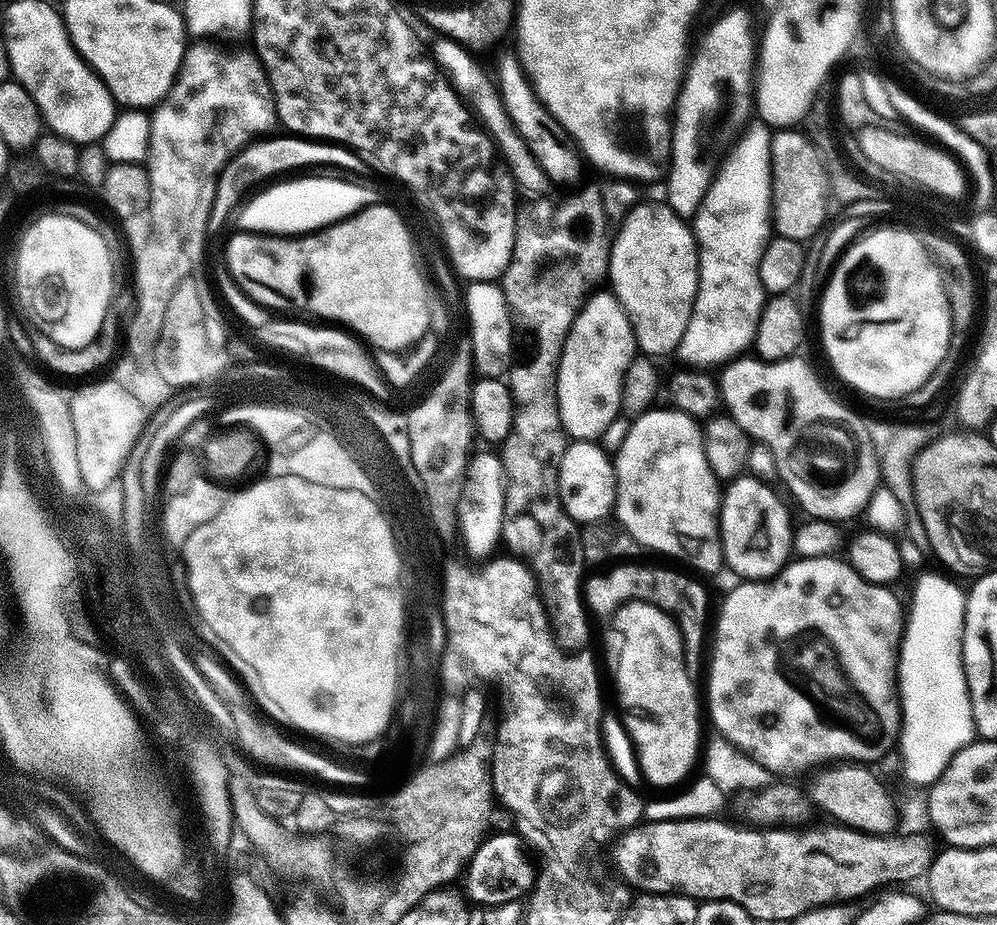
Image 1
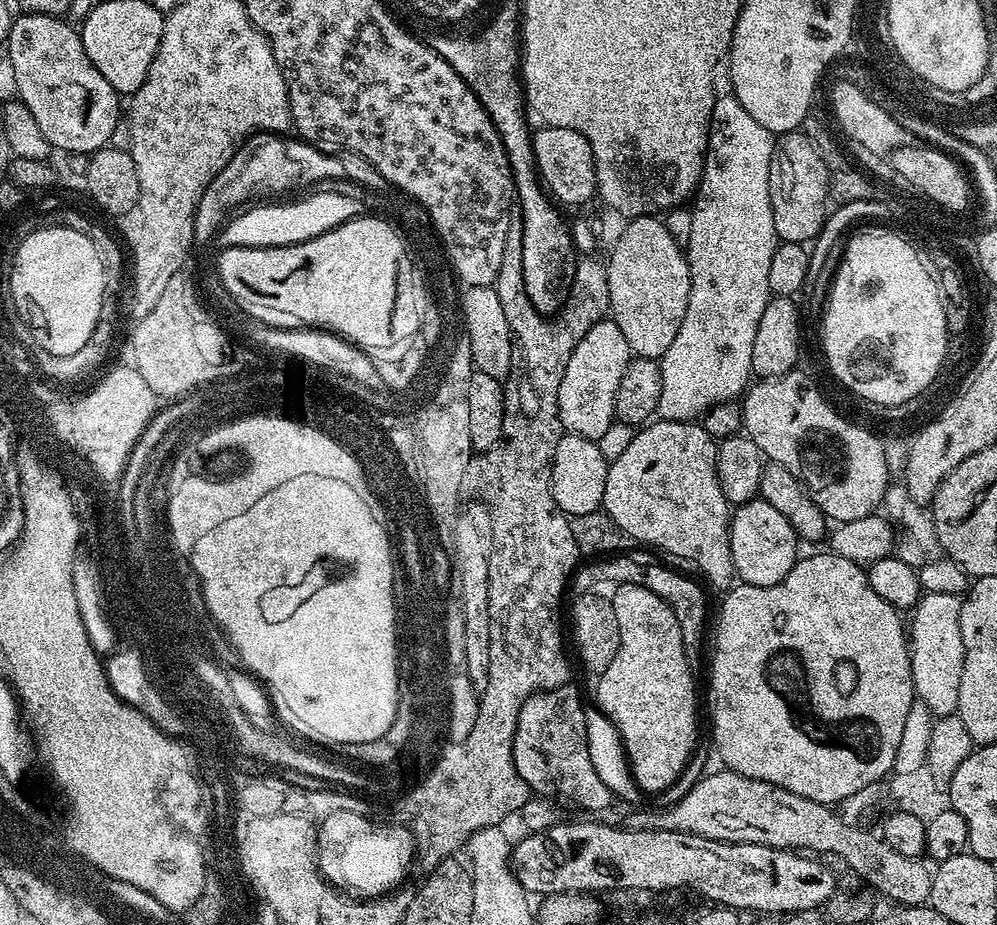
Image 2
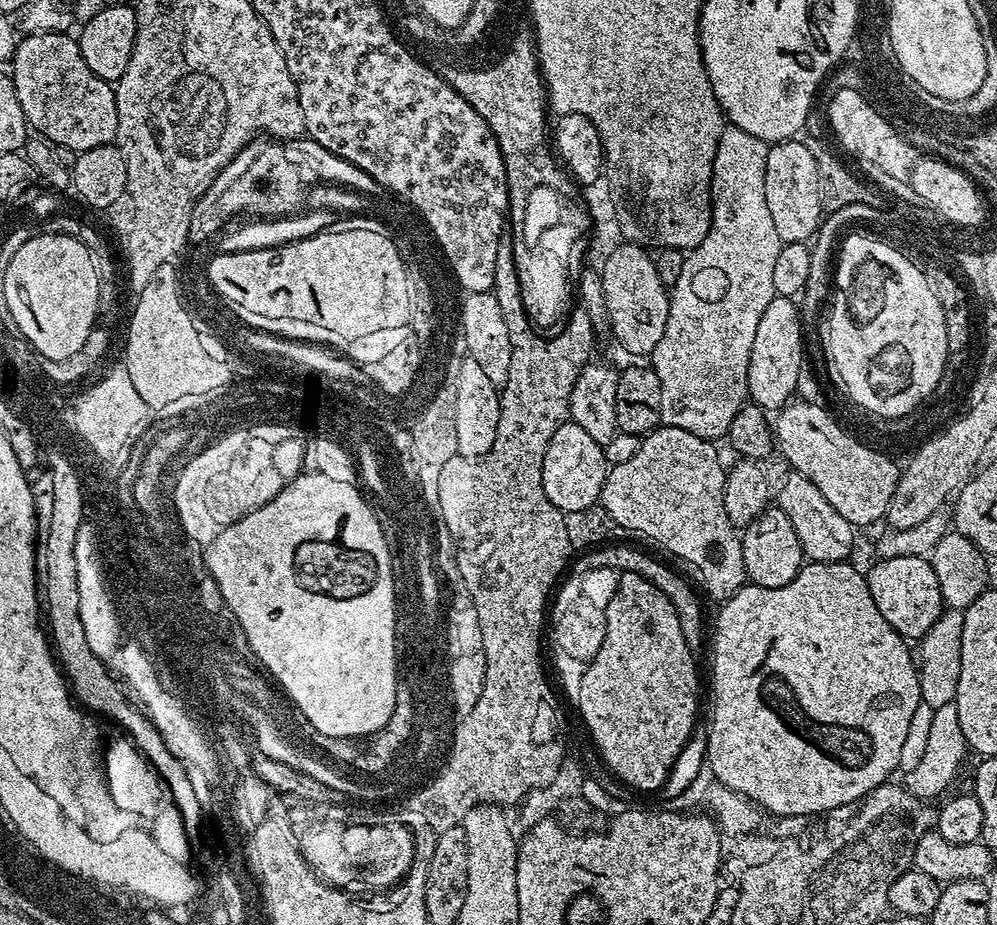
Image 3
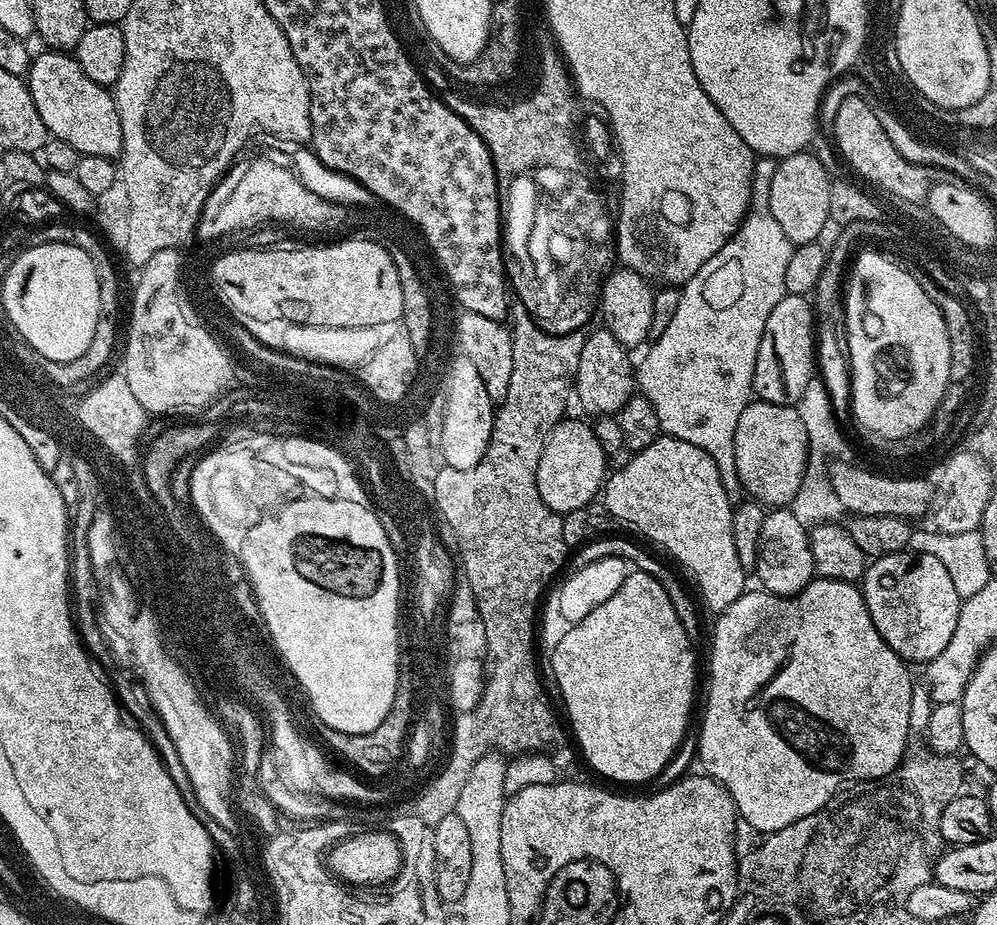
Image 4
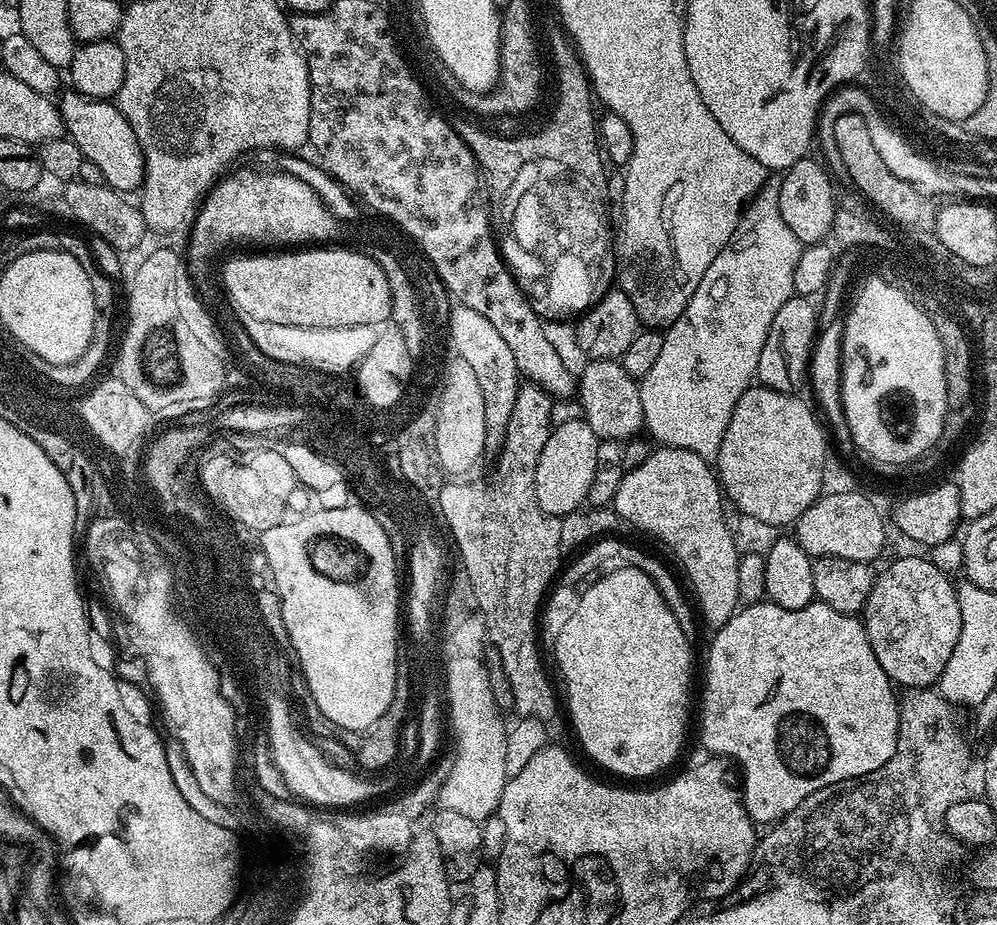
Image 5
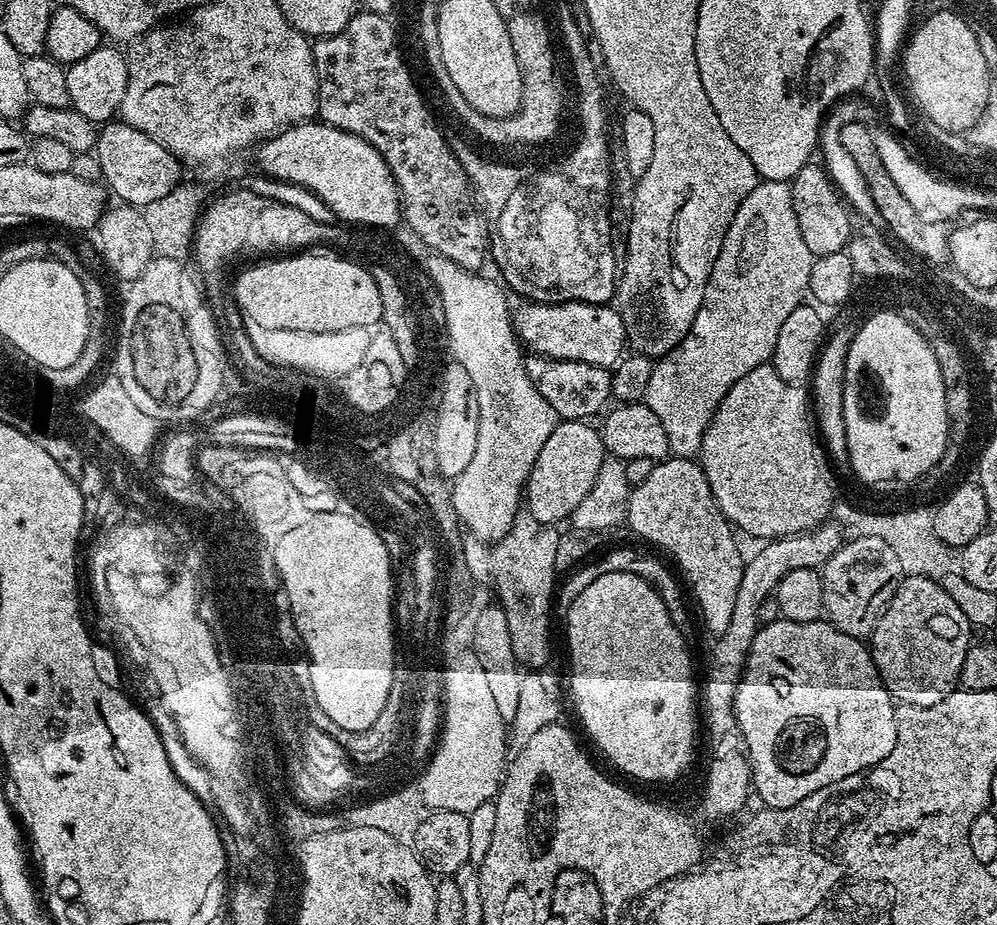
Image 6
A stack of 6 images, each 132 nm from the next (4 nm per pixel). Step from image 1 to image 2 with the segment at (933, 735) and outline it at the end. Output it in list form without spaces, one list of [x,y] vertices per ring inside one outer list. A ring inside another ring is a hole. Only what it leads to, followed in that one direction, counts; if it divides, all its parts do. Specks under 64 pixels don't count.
[[[932,593],[921,595],[914,611],[911,613],[912,624],[910,620],[910,651],[912,654],[912,684],[916,688],[916,695],[919,703],[924,703],[930,711],[933,712],[932,716],[939,718],[941,716],[951,716],[956,712],[958,706],[958,686],[962,678],[962,666],[964,665],[964,647],[962,646],[962,630],[960,629],[960,606],[962,600],[959,595],[952,595],[950,593]]]

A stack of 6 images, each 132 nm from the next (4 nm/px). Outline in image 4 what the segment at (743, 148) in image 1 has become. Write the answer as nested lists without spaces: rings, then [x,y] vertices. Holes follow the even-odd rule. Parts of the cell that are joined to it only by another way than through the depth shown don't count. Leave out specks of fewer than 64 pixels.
[[[757,159],[756,169],[752,171],[752,200],[748,203],[748,212],[740,223],[740,229],[726,242],[726,246],[722,246],[722,250],[718,250],[718,254],[714,254],[714,258],[710,258],[710,262],[702,266],[702,270],[698,270],[698,274],[682,285],[678,310],[674,310],[670,326],[651,341],[652,349],[645,354],[641,364],[639,361],[634,372],[639,395],[647,398],[654,406],[654,414],[658,414],[661,433],[690,442],[690,446],[698,446],[698,450],[706,450],[706,454],[714,458],[726,498],[734,506],[746,496],[736,473],[734,430],[738,430],[738,418],[742,418],[742,410],[746,410],[754,396],[754,362],[758,358],[762,330],[766,330],[770,310],[774,310],[786,294],[786,266],[794,247],[768,209],[770,178],[774,178],[776,166],[775,159]]]

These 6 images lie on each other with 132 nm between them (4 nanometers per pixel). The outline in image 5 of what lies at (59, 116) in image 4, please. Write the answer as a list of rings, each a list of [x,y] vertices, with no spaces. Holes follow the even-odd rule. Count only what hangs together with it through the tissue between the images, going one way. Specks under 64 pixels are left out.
[[[75,90],[66,92],[58,100],[66,136],[77,144],[86,160],[102,170],[102,178],[108,187],[125,194],[132,194],[135,188],[137,191],[144,182],[144,155],[138,138],[134,138],[134,130],[130,130],[130,122],[126,122],[115,103],[90,100]]]

